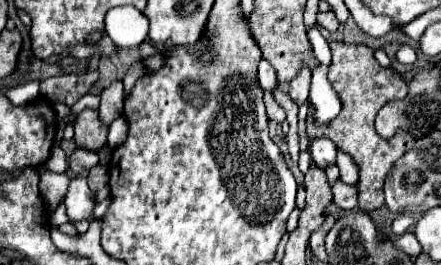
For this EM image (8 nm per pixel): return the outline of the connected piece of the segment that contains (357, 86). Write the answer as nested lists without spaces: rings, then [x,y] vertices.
[[[331,42],[331,54],[329,78],[335,90],[339,90],[339,96],[343,102],[343,114],[339,114],[339,118],[335,118],[335,122],[327,126],[311,126],[311,122],[307,122],[307,134],[309,134],[309,140],[317,136],[331,138],[341,150],[347,150],[353,156],[359,168],[358,207],[362,211],[371,212],[385,204],[383,180],[387,172],[391,170],[393,162],[397,162],[401,154],[405,154],[415,145],[413,135],[411,136],[409,131],[403,129],[399,129],[393,138],[383,140],[375,130],[375,114],[387,102],[407,96],[409,86],[395,70],[383,68],[375,60],[373,50],[365,44]]]

